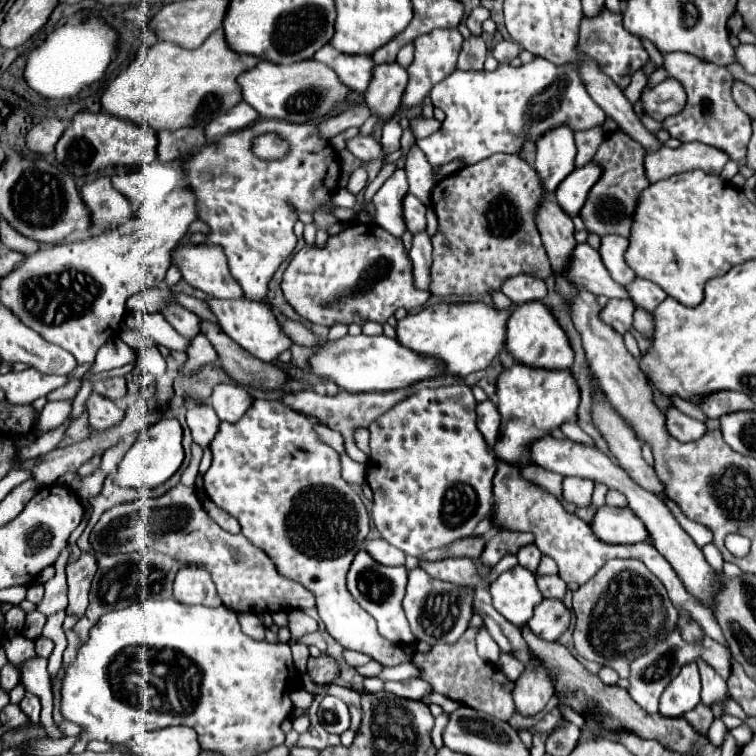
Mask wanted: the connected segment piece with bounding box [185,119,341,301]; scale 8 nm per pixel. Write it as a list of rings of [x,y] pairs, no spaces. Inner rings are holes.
[[[261,119],[193,153],[185,171],[187,185],[197,195],[199,219],[211,227],[207,241],[225,249],[231,273],[243,287],[245,297],[257,301],[265,297],[269,279],[297,243],[293,235],[297,213],[289,203],[305,213],[315,213],[327,205],[339,189],[341,163],[333,145],[321,137],[317,123],[299,127],[297,123]],[[267,131],[275,131],[291,143],[291,153],[283,161],[261,161],[251,153],[251,139]]]

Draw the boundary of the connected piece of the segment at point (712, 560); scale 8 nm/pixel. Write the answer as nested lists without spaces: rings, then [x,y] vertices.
[[[709,543],[709,545],[705,545],[703,549],[703,555],[707,557],[707,561],[709,561],[709,565],[715,565],[715,569],[723,569],[723,555],[719,553],[719,549],[713,545],[713,543]]]

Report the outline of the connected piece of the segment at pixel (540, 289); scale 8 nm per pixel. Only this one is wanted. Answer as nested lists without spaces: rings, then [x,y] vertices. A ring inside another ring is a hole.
[[[515,275],[507,279],[507,283],[503,285],[503,293],[515,305],[521,305],[521,303],[543,299],[547,295],[547,287],[545,281],[535,275]]]

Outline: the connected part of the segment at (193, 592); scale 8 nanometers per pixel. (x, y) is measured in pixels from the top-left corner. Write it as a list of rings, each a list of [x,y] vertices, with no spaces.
[[[181,567],[175,585],[173,585],[173,599],[183,605],[205,605],[205,607],[219,607],[221,599],[211,583],[211,577],[201,567]]]

